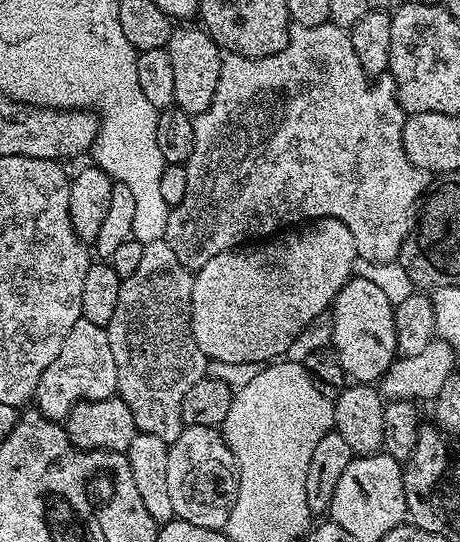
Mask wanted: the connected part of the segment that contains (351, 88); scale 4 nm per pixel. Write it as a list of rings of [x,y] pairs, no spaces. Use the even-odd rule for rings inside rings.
[[[327,22],[320,26],[291,27],[288,46],[271,56],[227,55],[222,61],[216,94],[212,94],[212,106],[194,117],[194,145],[192,154],[185,163],[188,170],[188,194],[184,194],[184,202],[180,202],[180,206],[171,208],[164,239],[170,243],[173,253],[185,268],[197,270],[204,266],[204,262],[212,262],[216,254],[233,252],[247,242],[258,242],[291,226],[327,216],[344,222],[344,226],[352,230],[354,247],[361,259],[397,261],[398,251],[402,249],[402,243],[409,238],[416,223],[414,207],[419,207],[428,188],[427,173],[412,166],[412,162],[408,162],[408,154],[404,154],[402,131],[407,115],[398,101],[393,76],[383,74],[377,77],[376,82],[368,78],[366,71],[360,66],[360,58],[356,58],[356,50],[352,50],[349,31],[335,24]]]

